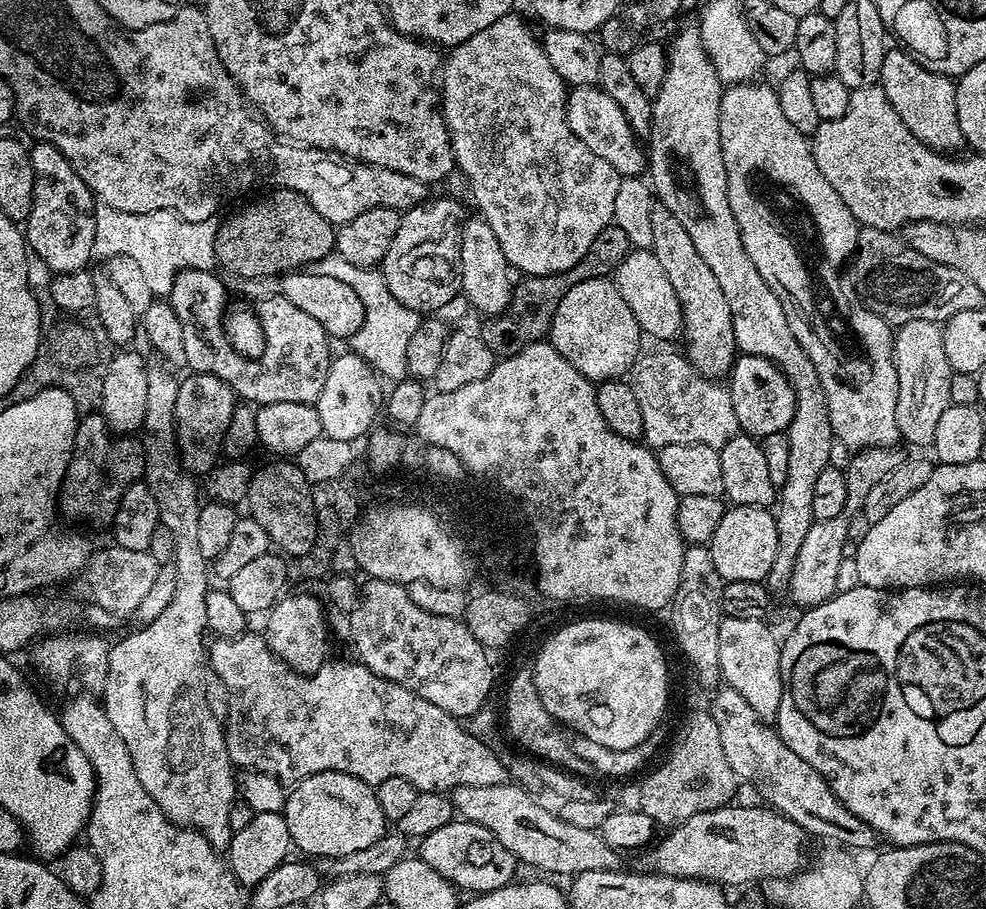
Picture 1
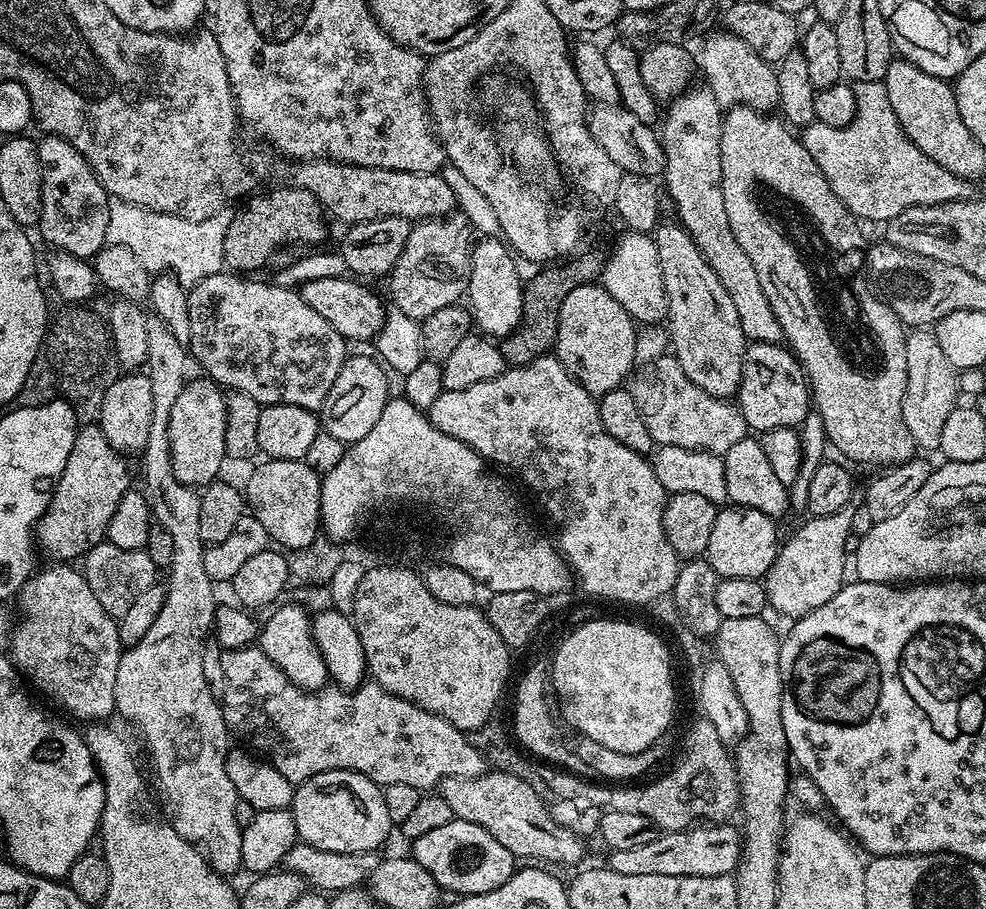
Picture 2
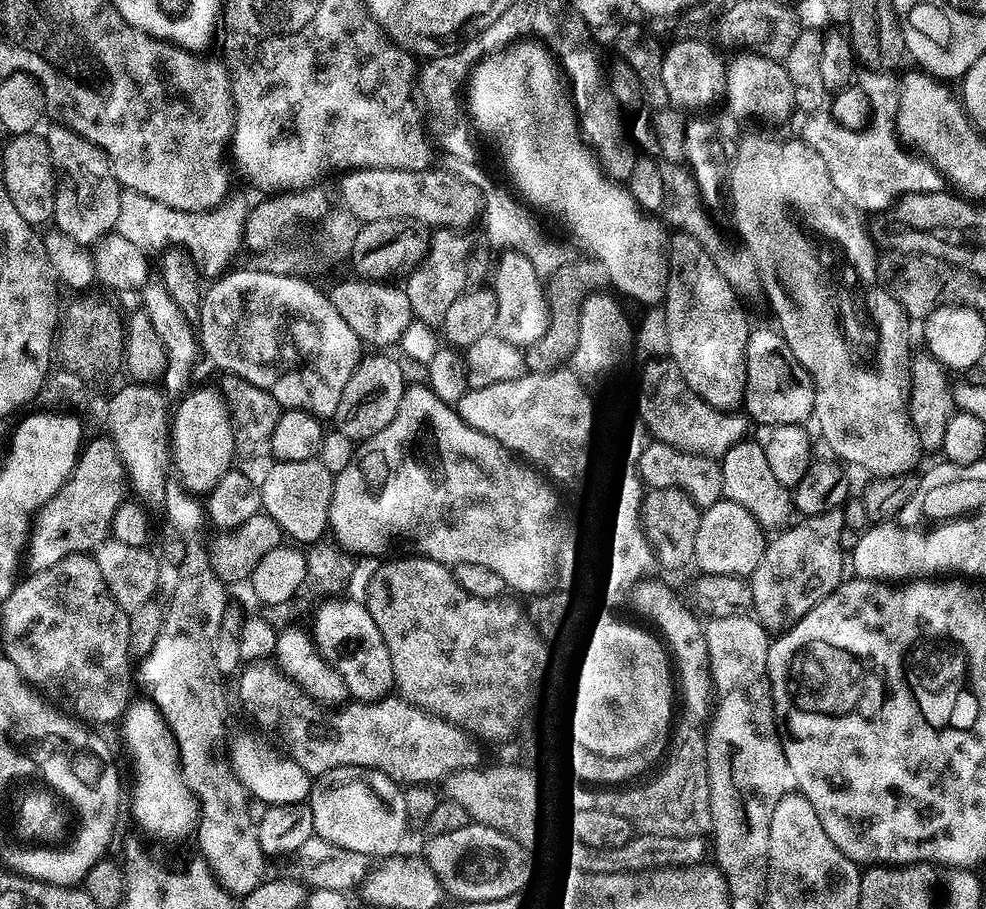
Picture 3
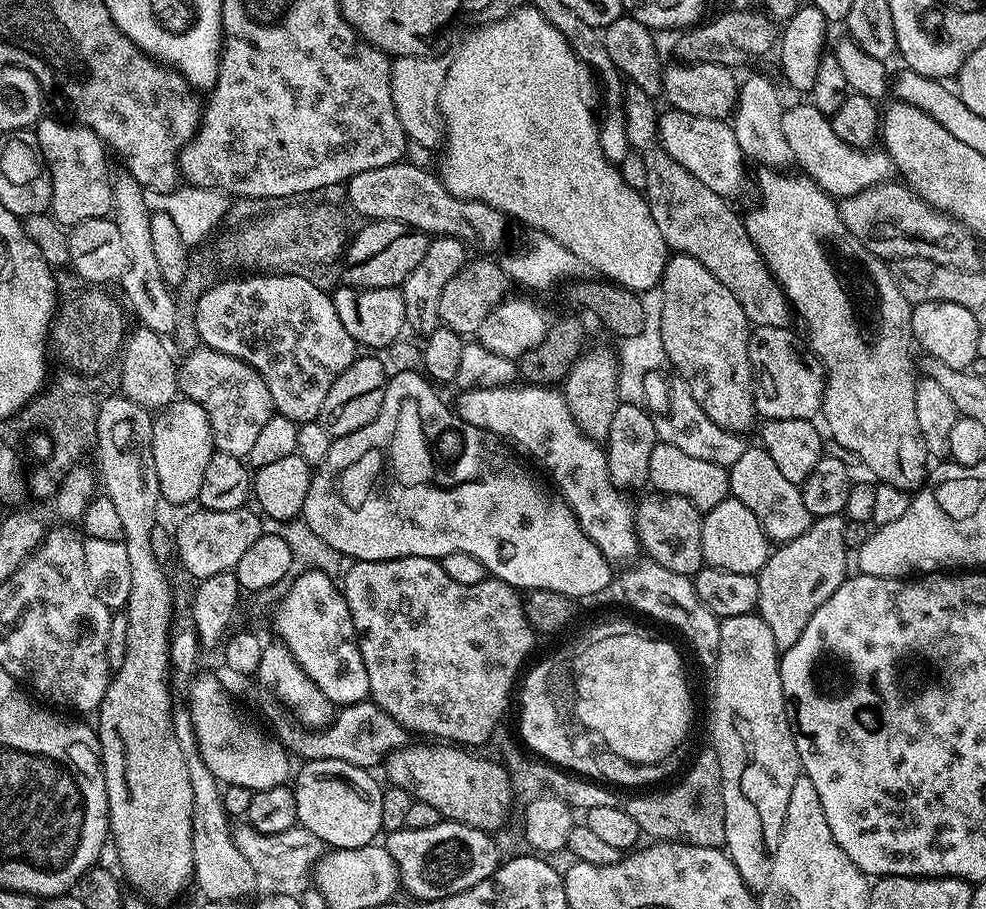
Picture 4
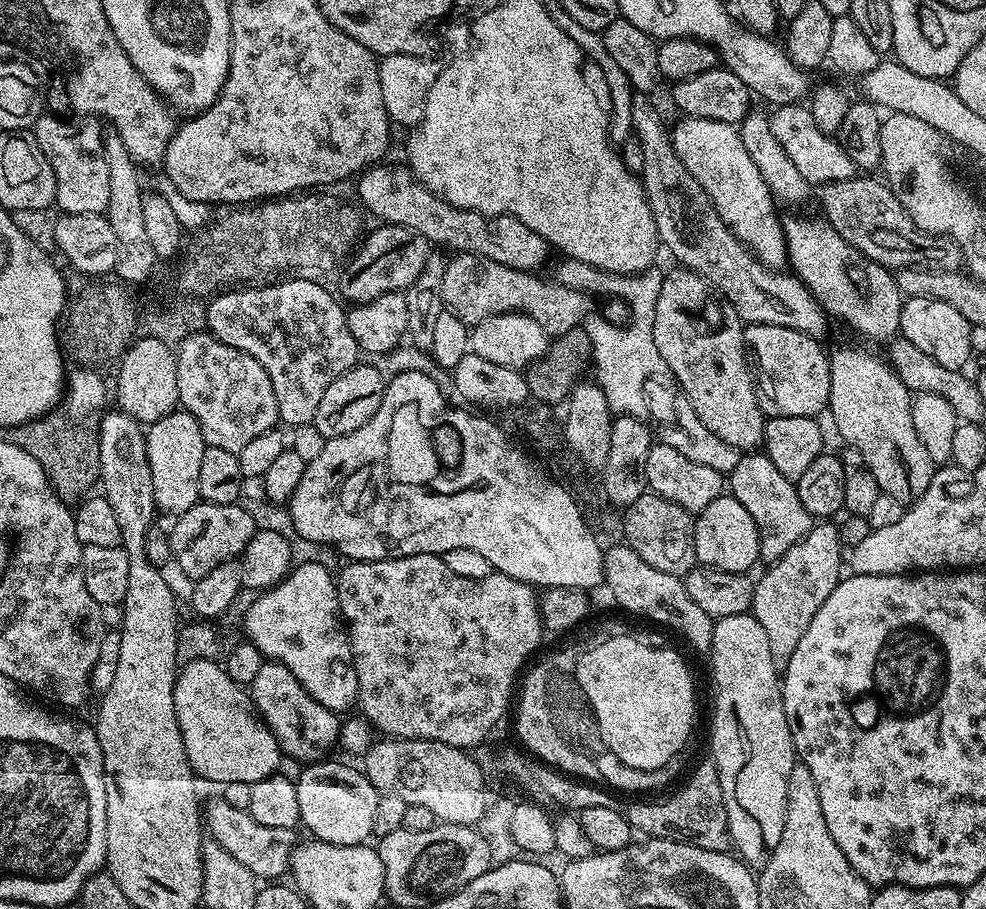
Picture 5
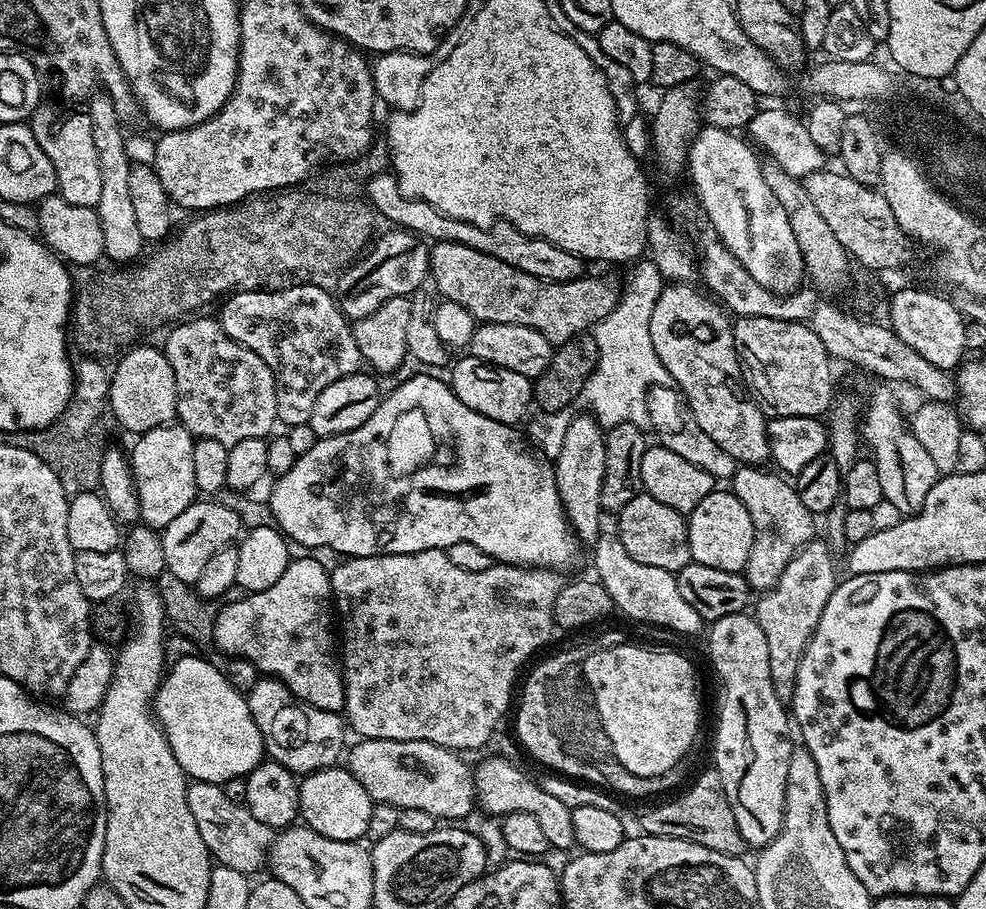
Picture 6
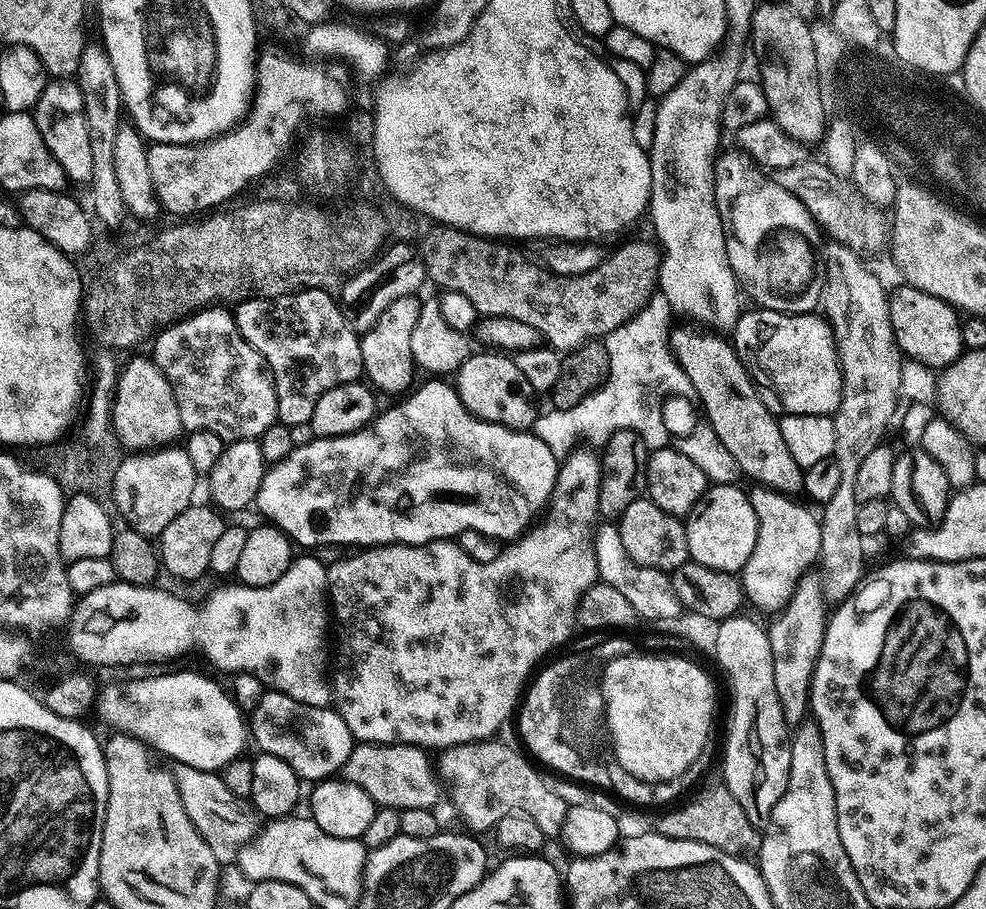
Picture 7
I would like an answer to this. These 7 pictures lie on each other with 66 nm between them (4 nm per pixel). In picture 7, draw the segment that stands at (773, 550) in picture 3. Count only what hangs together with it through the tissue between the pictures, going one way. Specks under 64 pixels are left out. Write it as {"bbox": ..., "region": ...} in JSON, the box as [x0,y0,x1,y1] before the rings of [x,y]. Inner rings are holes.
{"bbox":[766,575,830,726],"region":[[[810,575],[800,577],[792,596],[771,617],[772,625],[769,623],[766,628],[770,638],[770,658],[774,662],[774,690],[778,690],[778,702],[782,702],[782,714],[789,726],[800,726],[796,724],[809,715],[812,672],[816,669],[830,615],[821,577]]]}

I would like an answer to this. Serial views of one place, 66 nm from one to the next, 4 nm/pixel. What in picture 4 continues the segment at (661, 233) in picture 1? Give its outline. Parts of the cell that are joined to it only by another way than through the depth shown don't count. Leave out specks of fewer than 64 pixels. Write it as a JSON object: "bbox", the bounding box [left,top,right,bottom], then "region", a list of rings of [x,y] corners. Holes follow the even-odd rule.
{"bbox":[658,252,758,434],"region":[[[677,252],[669,255],[666,266],[664,267],[664,277],[660,279],[658,285],[658,292],[661,292],[660,324],[658,323],[660,346],[663,355],[668,355],[669,362],[676,367],[676,369],[674,369],[675,375],[682,377],[684,380],[684,387],[690,390],[690,394],[694,394],[694,402],[698,402],[698,406],[702,408],[706,414],[706,418],[710,418],[710,422],[714,422],[714,426],[722,426],[722,430],[730,430],[731,432],[738,432],[741,434],[747,433],[747,428],[750,427],[752,423],[754,423],[753,425],[757,423],[758,413],[756,411],[756,394],[752,378],[752,367],[750,366],[750,358],[748,357],[750,325],[746,318],[746,314],[742,310],[742,306],[738,306],[738,302],[734,302],[730,290],[726,290],[726,286],[722,286],[722,282],[718,282],[718,278],[714,278],[714,274],[710,274],[696,258],[687,256],[684,252]]]}

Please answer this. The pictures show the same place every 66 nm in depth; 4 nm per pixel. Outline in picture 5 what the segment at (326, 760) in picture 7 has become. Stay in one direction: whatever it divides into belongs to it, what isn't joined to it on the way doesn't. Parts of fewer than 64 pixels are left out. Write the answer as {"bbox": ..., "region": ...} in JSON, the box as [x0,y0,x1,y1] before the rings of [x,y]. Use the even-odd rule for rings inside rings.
{"bbox":[250,663,342,762],"region":[[[264,663],[250,685],[250,699],[260,719],[279,742],[280,751],[285,757],[293,756],[303,762],[319,762],[331,753],[328,751],[332,747],[337,747],[342,727],[341,717],[310,698],[302,682],[298,682],[298,678],[294,678],[294,674],[290,674],[284,664]]]}

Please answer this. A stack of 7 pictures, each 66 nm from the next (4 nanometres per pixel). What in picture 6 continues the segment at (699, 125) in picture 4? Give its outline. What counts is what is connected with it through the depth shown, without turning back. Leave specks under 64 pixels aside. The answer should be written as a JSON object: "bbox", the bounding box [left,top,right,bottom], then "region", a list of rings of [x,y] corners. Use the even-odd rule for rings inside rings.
{"bbox":[686,126,806,296],"region":[[[704,126],[688,145],[686,172],[692,175],[692,184],[696,187],[694,195],[700,207],[730,254],[734,254],[734,258],[738,258],[738,262],[750,270],[758,286],[766,286],[766,290],[776,292],[779,296],[788,296],[791,292],[799,292],[806,280],[802,250],[798,246],[798,238],[794,238],[786,210],[782,210],[778,198],[774,198],[770,186],[766,186],[766,178],[762,178],[762,160],[756,155],[757,149],[743,135]]]}

